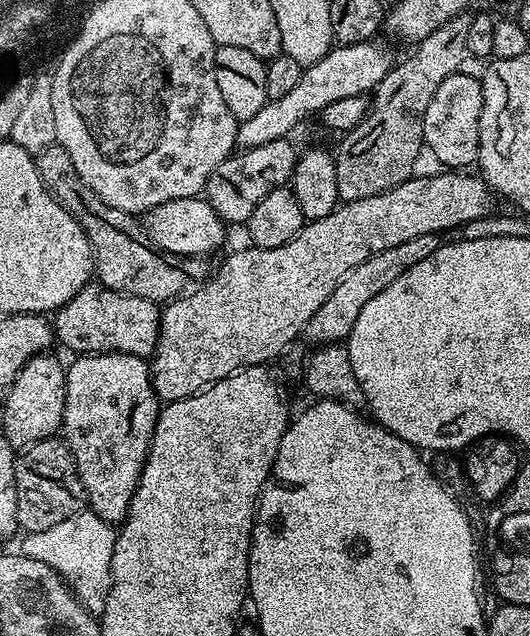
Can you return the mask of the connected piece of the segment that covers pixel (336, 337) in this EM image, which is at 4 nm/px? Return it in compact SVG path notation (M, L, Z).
M440 235L413 237L410 241L406 241L394 249L382 249L382 253L378 253L374 257L362 261L362 265L350 269L350 273L340 282L338 289L334 289L334 293L330 293L330 297L326 297L322 309L318 309L318 313L314 313L314 317L310 317L306 335L309 335L314 341L313 344L316 345L340 343L347 340L348 335L354 329L354 323L358 321L358 315L362 313L362 305L366 305L366 301L370 301L370 297L382 293L382 289L386 289L386 285L390 285L390 281L395 281L407 267L418 265L418 261L430 257L430 253L439 249L441 242Z

